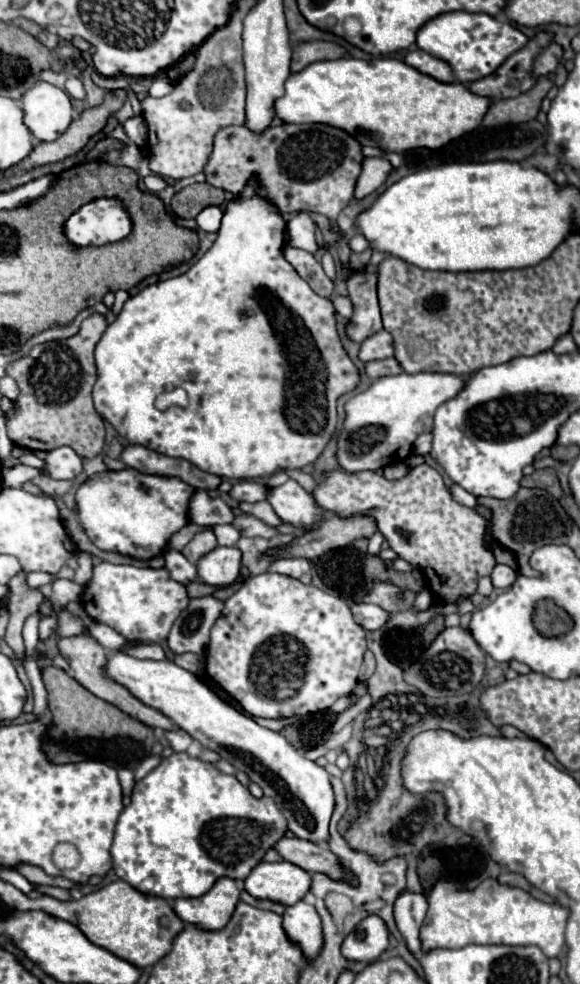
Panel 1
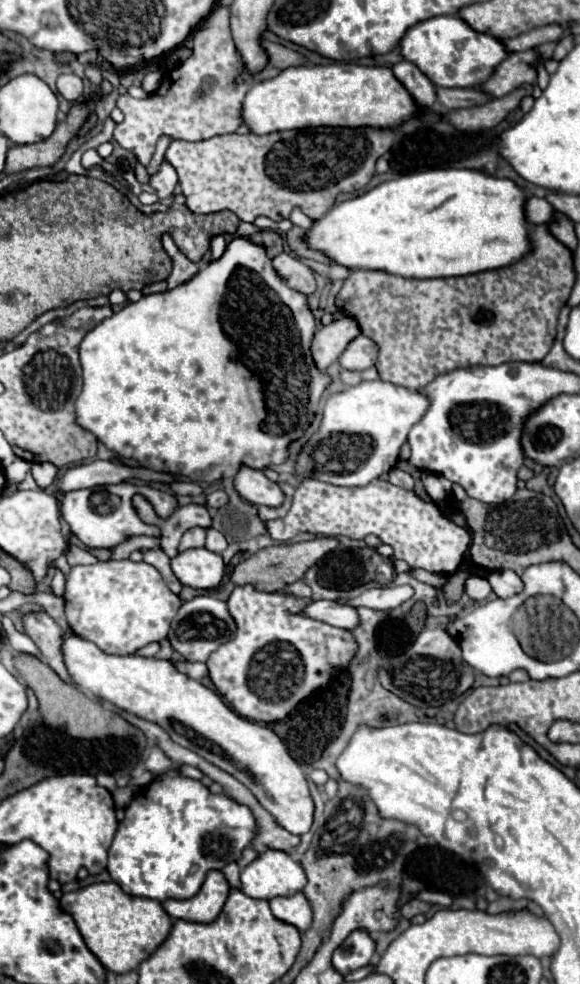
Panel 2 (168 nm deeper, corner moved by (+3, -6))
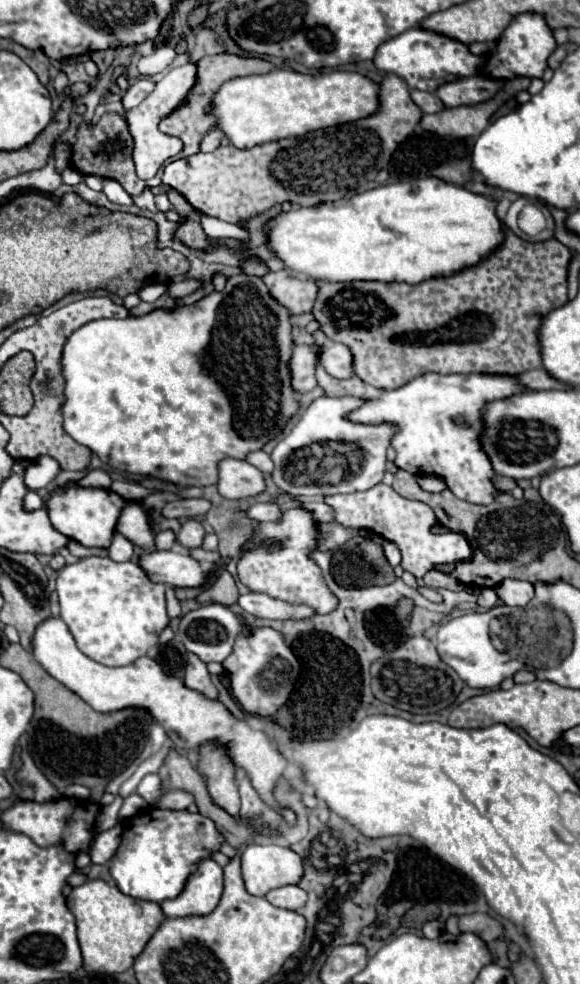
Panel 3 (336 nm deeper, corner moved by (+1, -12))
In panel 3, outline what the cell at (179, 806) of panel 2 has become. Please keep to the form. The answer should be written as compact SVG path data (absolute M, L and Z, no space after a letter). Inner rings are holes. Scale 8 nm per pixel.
M147 808L123 824L121 844L111 862L111 876L119 890L131 898L149 902L175 898L181 894L189 874L195 872L199 860L209 858L209 852L217 850L223 842L225 840L215 824L197 812L189 814L185 810L171 812Z

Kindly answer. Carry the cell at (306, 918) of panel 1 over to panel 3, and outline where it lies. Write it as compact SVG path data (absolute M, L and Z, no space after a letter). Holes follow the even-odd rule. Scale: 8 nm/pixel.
M281 886L281 888L267 892L265 898L279 908L301 912L301 908L307 902L307 892L303 892L303 888L299 888L299 886Z

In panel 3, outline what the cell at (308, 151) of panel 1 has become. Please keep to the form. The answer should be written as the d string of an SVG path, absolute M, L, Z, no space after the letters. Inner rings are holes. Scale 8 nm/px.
M387 74L379 84L379 108L367 118L315 130L301 138L267 142L249 150L221 144L213 152L199 152L167 164L163 184L185 196L195 210L231 224L267 212L273 204L281 202L297 202L301 206L333 202L373 182L377 172L387 168L391 154L413 132L421 116L423 112L409 98L405 80Z

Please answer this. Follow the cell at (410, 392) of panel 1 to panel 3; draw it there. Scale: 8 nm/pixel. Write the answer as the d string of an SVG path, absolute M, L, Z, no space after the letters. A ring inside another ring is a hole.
M317 398L303 412L291 432L273 448L271 478L279 490L293 496L331 496L345 492L369 490L383 480L387 448L395 428L391 424L363 426L345 420L349 410L361 406L363 400L343 398Z

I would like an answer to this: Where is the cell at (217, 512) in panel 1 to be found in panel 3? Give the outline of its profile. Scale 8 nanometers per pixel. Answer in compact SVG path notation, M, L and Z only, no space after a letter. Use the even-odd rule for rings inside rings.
M171 530L155 534L155 548L157 550L171 550L173 544L175 544L175 534Z

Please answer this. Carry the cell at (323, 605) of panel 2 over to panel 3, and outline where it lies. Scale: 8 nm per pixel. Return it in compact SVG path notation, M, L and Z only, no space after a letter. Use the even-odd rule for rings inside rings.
M241 594L237 600L239 608L245 610L251 616L257 618L275 618L275 620L301 620L301 618L309 618L315 612L307 606L295 606L295 604L285 604L279 600L269 598L267 594Z

